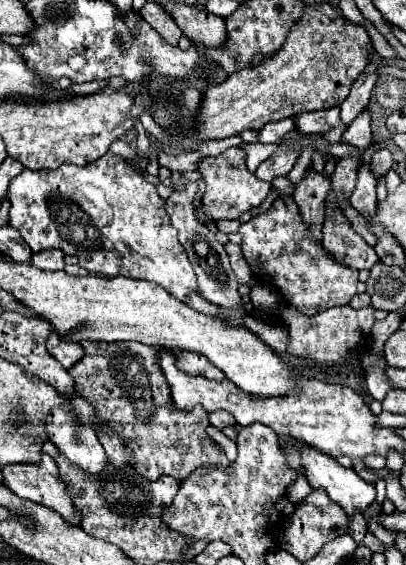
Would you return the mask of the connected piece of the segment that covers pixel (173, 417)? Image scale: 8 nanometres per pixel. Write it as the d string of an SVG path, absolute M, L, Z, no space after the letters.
M82 340L84 358L78 360L68 372L74 378L74 390L82 394L96 410L98 416L134 450L134 468L148 480L156 480L160 476L172 476L178 482L186 480L194 470L198 468L214 468L214 470L226 470L230 466L228 458L220 454L214 446L214 442L206 436L208 426L208 412L200 410L196 406L192 412L178 412L172 398L170 388L166 386L166 380L162 374L158 374L158 362L154 362L160 348L146 346L140 342L94 342L94 340Z

